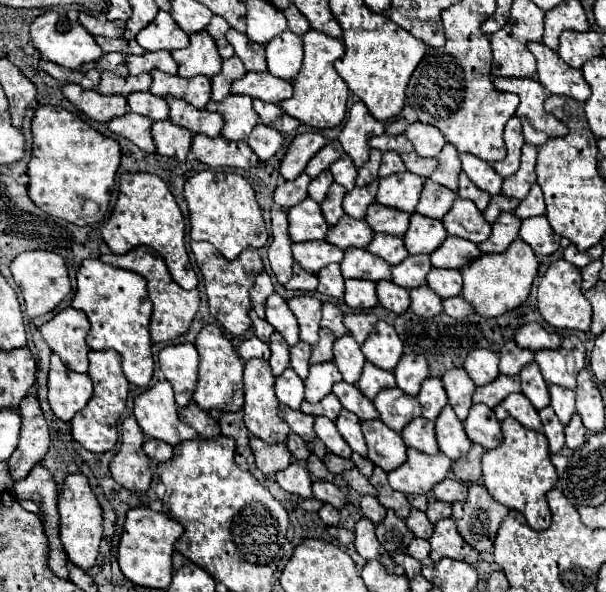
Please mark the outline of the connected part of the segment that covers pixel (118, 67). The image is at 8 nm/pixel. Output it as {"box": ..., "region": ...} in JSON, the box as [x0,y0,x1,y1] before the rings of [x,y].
{"box":[90,53,128,77],"region":[[[104,53],[98,61],[94,61],[90,67],[96,67],[100,71],[112,71],[120,77],[128,77],[128,67],[124,63],[124,55],[122,53]]]}

